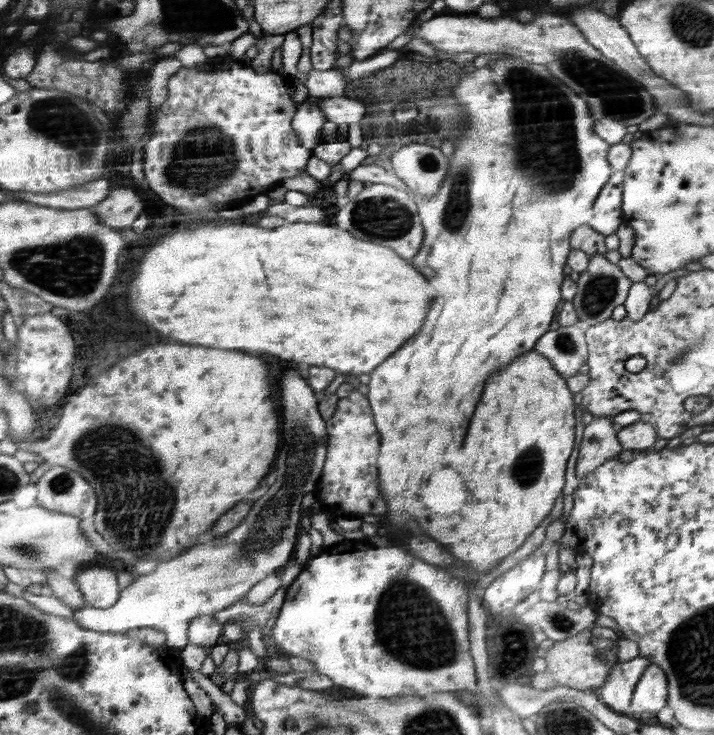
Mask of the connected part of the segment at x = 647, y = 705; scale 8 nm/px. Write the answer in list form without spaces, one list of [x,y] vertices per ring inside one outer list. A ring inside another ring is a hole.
[[[648,665],[631,698],[630,714],[658,714],[670,698],[668,676],[659,665]]]

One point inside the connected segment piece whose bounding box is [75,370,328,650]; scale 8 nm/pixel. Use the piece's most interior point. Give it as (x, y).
(212, 577)

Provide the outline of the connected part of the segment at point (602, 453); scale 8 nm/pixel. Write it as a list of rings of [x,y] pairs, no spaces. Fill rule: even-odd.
[[[594,416],[590,424],[585,425],[579,444],[575,467],[577,479],[586,479],[586,475],[596,472],[601,464],[616,458],[620,452],[622,448],[612,417]]]

